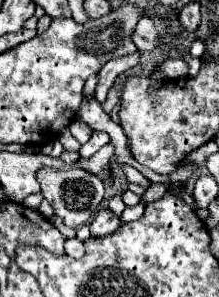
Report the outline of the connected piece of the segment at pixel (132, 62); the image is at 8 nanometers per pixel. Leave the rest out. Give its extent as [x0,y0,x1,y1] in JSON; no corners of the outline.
[96,51,140,103]

